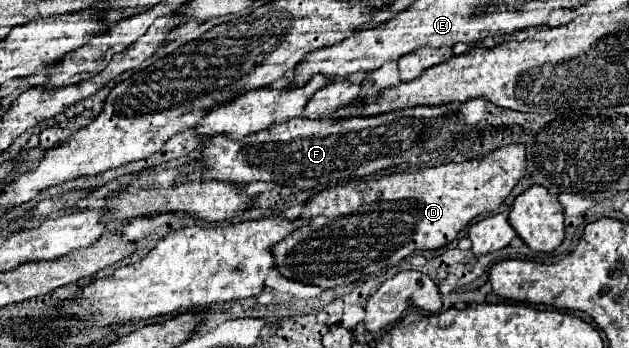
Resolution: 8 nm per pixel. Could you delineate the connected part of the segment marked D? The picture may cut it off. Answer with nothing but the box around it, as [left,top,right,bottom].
[272,142,526,288]

